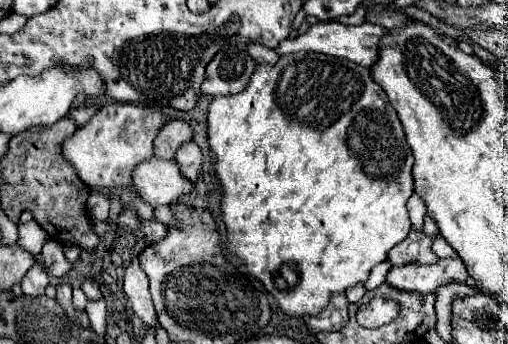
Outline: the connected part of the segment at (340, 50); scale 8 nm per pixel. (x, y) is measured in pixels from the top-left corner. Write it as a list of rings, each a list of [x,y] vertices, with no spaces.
[[[340,21],[314,23],[304,33],[296,35],[294,39],[284,39],[274,51],[278,55],[290,55],[296,51],[316,51],[316,53],[324,53],[324,55],[342,57],[342,59],[354,61],[364,67],[372,67],[378,61],[378,43],[386,33],[388,33],[388,29],[384,29],[380,25],[372,25],[372,23],[362,23],[362,25],[344,25]]]

